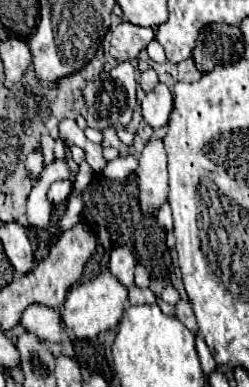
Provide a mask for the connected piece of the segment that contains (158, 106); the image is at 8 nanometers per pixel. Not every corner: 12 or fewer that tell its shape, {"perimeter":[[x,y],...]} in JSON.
{"perimeter":[[166,85],[146,93],[142,117],[152,129],[166,125],[172,93]]}

